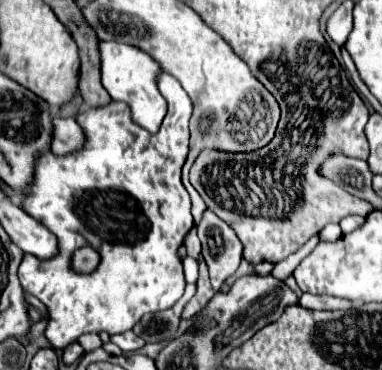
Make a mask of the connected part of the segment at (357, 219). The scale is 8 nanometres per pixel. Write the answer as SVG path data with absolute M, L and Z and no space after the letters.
M346 216L346 218L340 222L340 228L342 228L344 234L348 234L348 232L360 228L362 224L364 224L364 218L362 218L362 216Z

